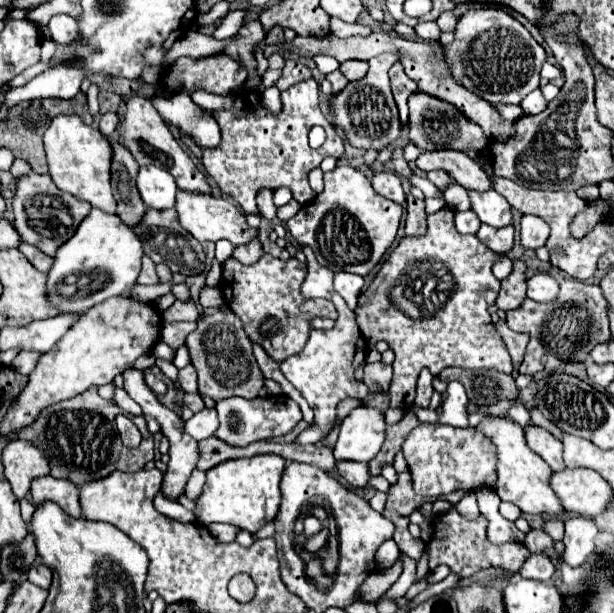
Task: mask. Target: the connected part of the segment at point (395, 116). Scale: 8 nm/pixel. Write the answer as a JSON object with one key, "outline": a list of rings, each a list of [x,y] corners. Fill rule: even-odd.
{"outline":[[[389,52],[371,58],[369,72],[363,80],[349,82],[341,92],[337,92],[329,98],[329,114],[331,114],[333,124],[345,132],[345,138],[355,148],[383,150],[385,146],[393,144],[401,136],[403,128],[401,128],[399,112],[393,102],[389,74],[387,74],[395,60],[397,60],[397,56],[389,54]]]}

